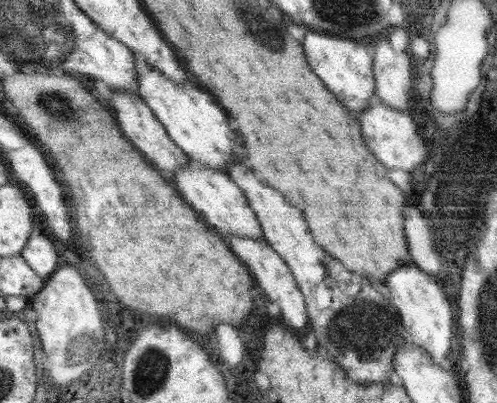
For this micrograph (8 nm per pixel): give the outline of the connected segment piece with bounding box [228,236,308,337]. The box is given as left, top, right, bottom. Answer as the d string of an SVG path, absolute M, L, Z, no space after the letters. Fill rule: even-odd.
M229 236L228 238L229 247L249 267L252 278L261 288L261 293L279 307L280 321L290 327L299 337L302 337L308 325L303 295L281 257L273 252L273 249L264 240L249 240L249 238L239 238L239 236Z

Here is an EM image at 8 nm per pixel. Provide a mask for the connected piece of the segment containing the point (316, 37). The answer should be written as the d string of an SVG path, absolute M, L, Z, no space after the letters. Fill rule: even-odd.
M307 29L301 47L313 74L317 74L317 78L329 88L329 92L333 92L339 104L343 104L347 110L353 110L357 115L369 106L371 96L375 95L375 77L371 71L371 54L365 43L343 40L328 33Z

